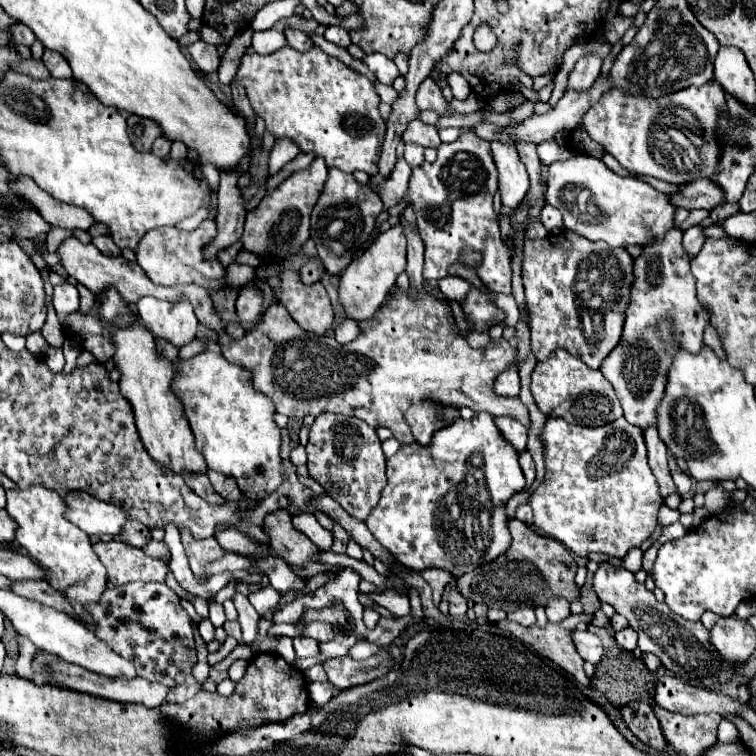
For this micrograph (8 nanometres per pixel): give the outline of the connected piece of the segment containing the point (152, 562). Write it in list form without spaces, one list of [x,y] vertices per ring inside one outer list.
[[[116,539],[108,543],[98,541],[92,545],[92,549],[108,569],[108,583],[112,587],[130,581],[166,581],[168,565],[160,559],[144,555],[142,549],[128,547]]]

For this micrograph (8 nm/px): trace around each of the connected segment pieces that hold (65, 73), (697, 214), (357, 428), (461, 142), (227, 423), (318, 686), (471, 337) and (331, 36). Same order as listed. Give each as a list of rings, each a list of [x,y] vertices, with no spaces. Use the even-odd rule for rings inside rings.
[[[46,49],[44,55],[42,55],[42,63],[46,65],[50,77],[56,77],[56,79],[72,79],[70,65],[68,65],[68,61],[60,53]]]
[[[694,209],[694,211],[690,211],[690,215],[688,215],[688,219],[680,225],[680,231],[686,231],[688,227],[692,227],[692,225],[698,225],[702,219],[706,219],[708,217],[708,211],[702,211],[702,209]]]
[[[324,413],[310,427],[306,455],[308,475],[324,487],[326,495],[332,495],[332,499],[336,499],[352,517],[366,521],[372,507],[376,507],[382,489],[386,487],[386,457],[382,453],[376,429],[356,417]],[[348,445],[354,447],[354,457],[344,455]]]
[[[464,131],[454,143],[442,143],[438,147],[438,159],[434,163],[424,161],[420,167],[412,169],[408,191],[404,193],[404,199],[408,205],[414,205],[420,237],[424,239],[424,247],[426,247],[426,251],[424,251],[424,279],[426,281],[448,277],[448,267],[458,261],[460,249],[470,247],[470,249],[482,251],[482,255],[484,255],[482,265],[476,269],[482,283],[496,293],[508,295],[512,291],[510,289],[512,267],[510,267],[506,245],[500,235],[498,215],[496,215],[496,209],[492,203],[496,189],[498,189],[498,171],[496,171],[492,155],[490,155],[488,141],[480,139],[472,131]]]
[[[206,343],[206,347],[208,349],[204,353],[196,355],[192,359],[186,359],[186,361],[178,361],[178,371],[174,373],[174,381],[172,381],[172,391],[184,405],[184,415],[196,437],[198,451],[202,451],[202,455],[206,457],[208,469],[234,477],[242,495],[246,495],[248,499],[260,501],[260,499],[268,497],[272,491],[276,491],[278,485],[282,483],[280,429],[276,427],[276,423],[272,419],[274,403],[264,393],[254,391],[252,375],[244,367],[232,365],[224,359],[218,343]]]
[[[329,681],[310,683],[309,697],[318,706],[324,705],[333,697],[334,686]]]
[[[470,331],[466,335],[468,344],[475,349],[485,348],[491,341],[488,331],[477,332]]]
[[[330,25],[330,27],[326,29],[324,37],[326,37],[328,41],[332,41],[332,43],[340,45],[340,47],[348,47],[348,45],[352,43],[352,41],[350,41],[348,31],[346,31],[344,27],[340,27],[340,25]]]

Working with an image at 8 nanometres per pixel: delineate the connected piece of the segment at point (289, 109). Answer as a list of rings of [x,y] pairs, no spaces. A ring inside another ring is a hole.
[[[314,45],[306,53],[298,53],[292,47],[282,47],[270,55],[246,53],[234,77],[234,83],[244,85],[252,109],[260,117],[264,117],[266,129],[270,129],[274,137],[290,137],[302,153],[314,151],[318,157],[324,157],[328,167],[338,167],[346,173],[354,173],[358,169],[366,171],[368,175],[378,173],[380,147],[386,135],[386,121],[380,117],[378,111],[380,97],[374,85],[364,75],[326,55],[320,47]]]

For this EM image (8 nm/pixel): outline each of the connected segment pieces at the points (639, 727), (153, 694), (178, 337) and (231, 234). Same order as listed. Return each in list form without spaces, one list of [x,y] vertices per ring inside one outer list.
[[[634,701],[634,703],[628,703],[626,707],[620,709],[628,729],[646,745],[650,745],[652,749],[656,751],[664,751],[668,745],[666,745],[666,739],[660,731],[660,723],[654,715],[654,709],[650,703],[644,703],[644,701]]]
[[[56,657],[56,667],[52,667],[52,675],[56,675],[56,679],[60,679],[60,683],[64,683],[66,689],[74,689],[80,693],[88,693],[88,695],[96,695],[102,699],[110,699],[110,701],[118,701],[118,703],[142,703],[150,709],[160,707],[166,701],[166,693],[168,687],[162,683],[150,683],[146,679],[112,679],[112,677],[104,677],[98,673],[92,673],[80,665],[68,663],[60,657]]]
[[[144,297],[136,303],[136,313],[144,327],[154,331],[154,339],[166,339],[178,349],[196,339],[198,321],[186,299],[168,303]]]
[[[238,167],[238,171],[232,173],[220,173],[220,189],[218,189],[218,217],[216,217],[216,225],[218,225],[218,235],[216,239],[204,249],[204,255],[216,257],[218,251],[222,251],[224,247],[232,245],[234,241],[238,241],[242,237],[242,229],[244,229],[244,199],[240,195],[240,189],[236,187],[236,179],[240,177],[242,169]]]

